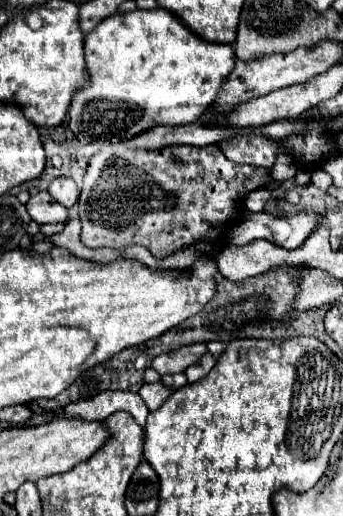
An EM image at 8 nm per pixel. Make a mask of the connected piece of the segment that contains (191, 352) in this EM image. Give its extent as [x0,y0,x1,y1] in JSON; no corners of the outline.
[151,343,207,375]

